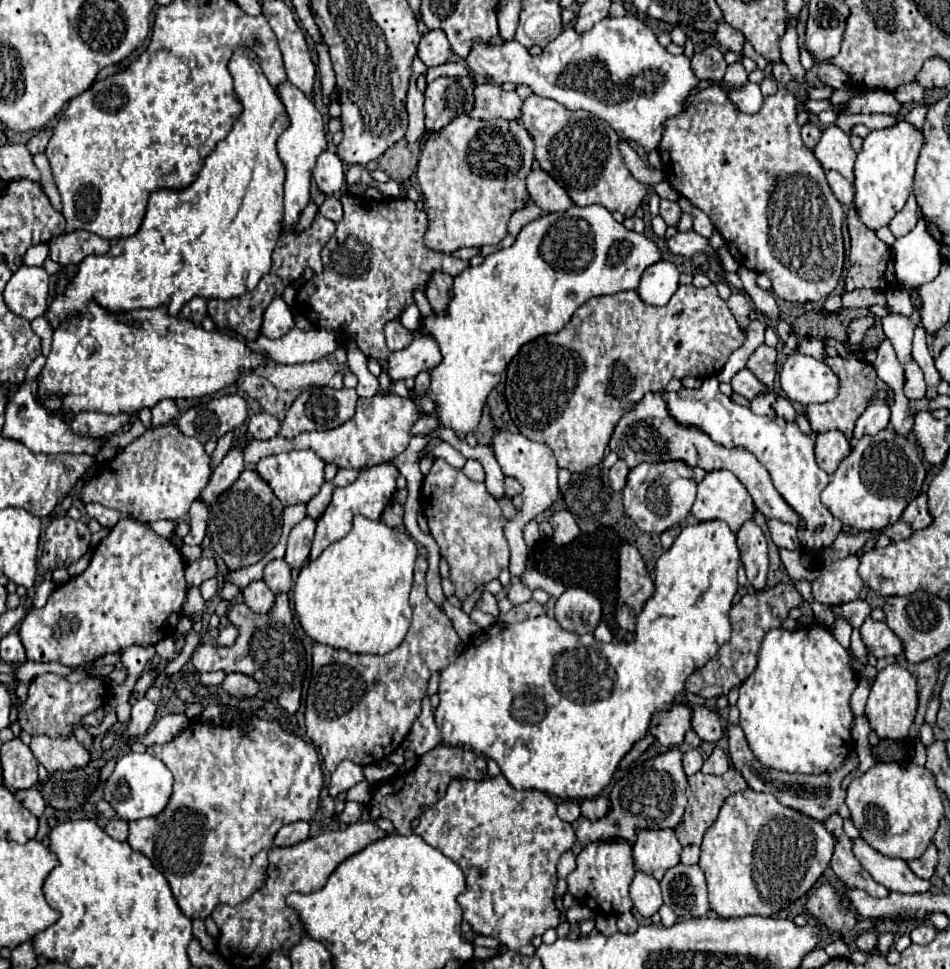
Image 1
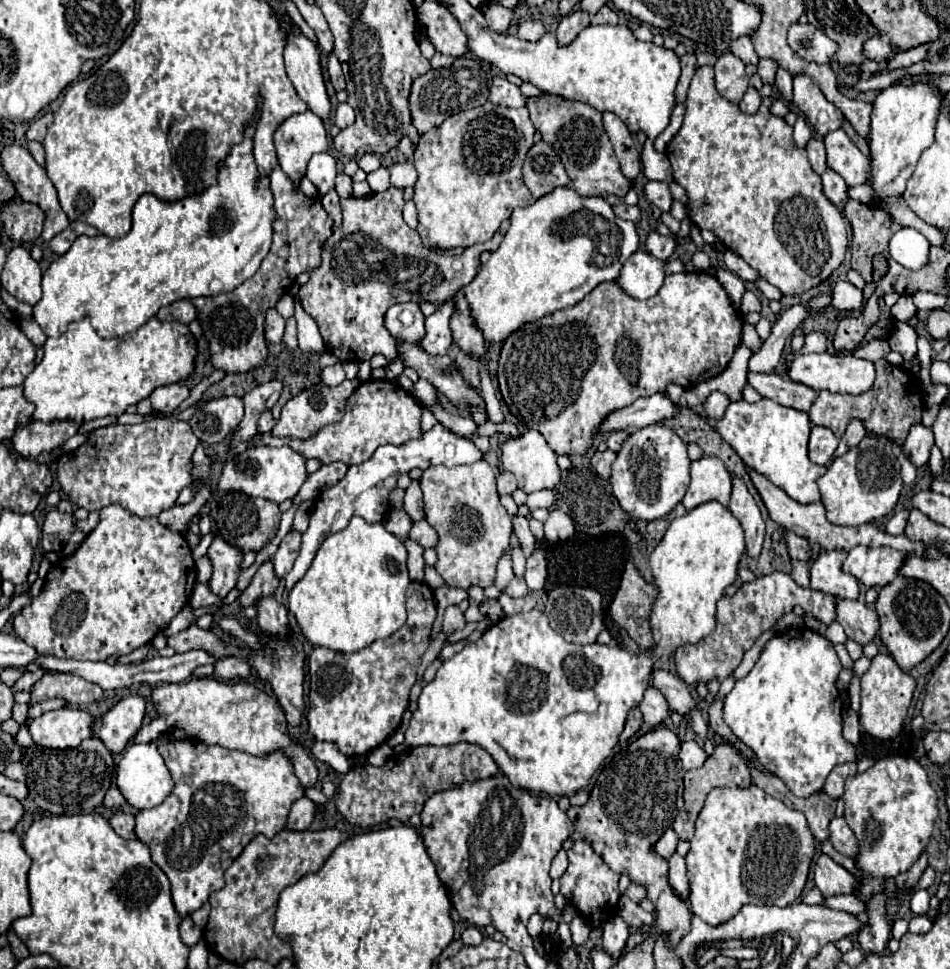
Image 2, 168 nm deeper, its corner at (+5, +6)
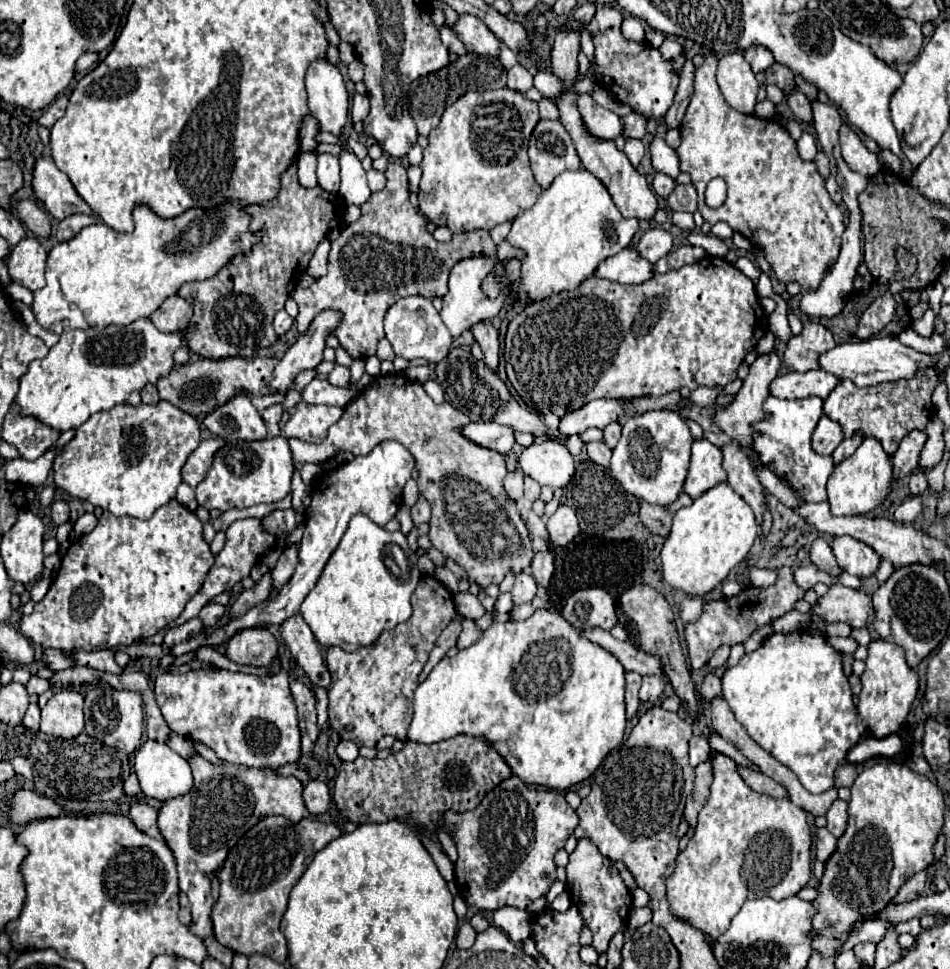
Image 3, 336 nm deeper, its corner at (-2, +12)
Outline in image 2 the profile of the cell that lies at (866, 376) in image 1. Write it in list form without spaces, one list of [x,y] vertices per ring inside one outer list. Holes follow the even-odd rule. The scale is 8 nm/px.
[[[877,360],[875,368],[877,368],[875,386],[873,386],[873,390],[869,390],[865,394],[851,396],[851,394],[829,394],[829,392],[821,390],[819,398],[813,402],[813,406],[809,410],[811,424],[825,426],[825,428],[833,430],[833,434],[837,438],[841,438],[845,434],[849,420],[859,418],[863,422],[863,426],[867,426],[869,436],[875,436],[875,438],[883,436],[883,438],[891,440],[893,444],[901,446],[901,442],[907,438],[909,428],[913,424],[921,422],[923,392],[921,392],[917,378],[913,376],[913,372],[909,374],[903,366],[893,366],[887,360]]]

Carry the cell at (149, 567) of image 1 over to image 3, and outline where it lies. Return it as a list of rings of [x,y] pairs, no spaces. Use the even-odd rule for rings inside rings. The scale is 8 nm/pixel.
[[[172,502],[170,506],[158,508],[150,520],[104,512],[90,534],[70,544],[44,600],[34,606],[30,616],[20,618],[20,632],[42,648],[62,648],[66,652],[94,652],[138,644],[182,614],[188,600],[202,586],[212,564],[214,556],[202,538],[202,522],[180,504]]]

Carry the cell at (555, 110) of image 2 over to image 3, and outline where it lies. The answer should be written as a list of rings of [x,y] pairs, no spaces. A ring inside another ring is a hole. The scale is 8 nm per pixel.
[[[580,94],[576,106],[590,136],[598,140],[616,140],[622,134],[622,124],[618,114],[604,110],[588,94]]]

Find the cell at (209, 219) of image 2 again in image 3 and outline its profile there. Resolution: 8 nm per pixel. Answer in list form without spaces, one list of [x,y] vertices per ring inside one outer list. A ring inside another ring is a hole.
[[[226,200],[226,202],[222,202],[220,206],[210,208],[210,210],[190,208],[190,210],[186,210],[184,214],[180,214],[180,216],[176,216],[176,218],[160,218],[160,216],[158,216],[156,212],[152,212],[148,206],[140,204],[140,206],[134,208],[134,224],[136,224],[136,228],[134,228],[132,234],[118,234],[118,232],[114,232],[112,228],[108,228],[106,224],[102,224],[102,222],[92,224],[92,226],[86,226],[86,228],[80,230],[80,234],[78,234],[76,238],[72,238],[72,240],[68,240],[68,242],[60,242],[58,246],[54,246],[54,248],[48,252],[46,286],[44,286],[42,290],[36,290],[36,292],[34,292],[34,316],[36,316],[38,324],[40,324],[44,330],[54,332],[54,334],[60,334],[60,332],[62,332],[64,320],[70,324],[70,328],[84,328],[84,330],[86,330],[86,328],[106,328],[106,326],[110,326],[110,324],[114,324],[114,326],[128,326],[128,324],[132,324],[134,320],[144,318],[144,316],[150,316],[154,310],[158,310],[160,304],[162,304],[168,296],[172,296],[172,294],[176,294],[176,292],[180,290],[182,284],[186,284],[186,282],[202,282],[202,280],[214,278],[214,276],[216,276],[222,268],[226,268],[236,256],[246,256],[246,254],[250,254],[252,248],[254,248],[254,246],[262,240],[262,236],[264,236],[264,230],[252,232],[252,230],[250,230],[250,222],[252,222],[252,216],[244,210],[244,206],[242,206],[240,200]]]

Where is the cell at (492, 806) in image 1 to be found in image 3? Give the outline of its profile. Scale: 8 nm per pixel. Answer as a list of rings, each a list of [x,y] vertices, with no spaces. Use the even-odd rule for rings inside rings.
[[[518,776],[502,780],[494,790],[490,790],[474,810],[454,812],[446,810],[442,814],[442,830],[448,832],[458,850],[458,860],[454,864],[454,876],[460,896],[468,906],[478,910],[494,912],[504,906],[526,910],[534,900],[548,894],[556,880],[554,854],[564,848],[568,836],[578,826],[578,814],[564,800],[564,792],[554,792],[546,788],[530,788]]]

